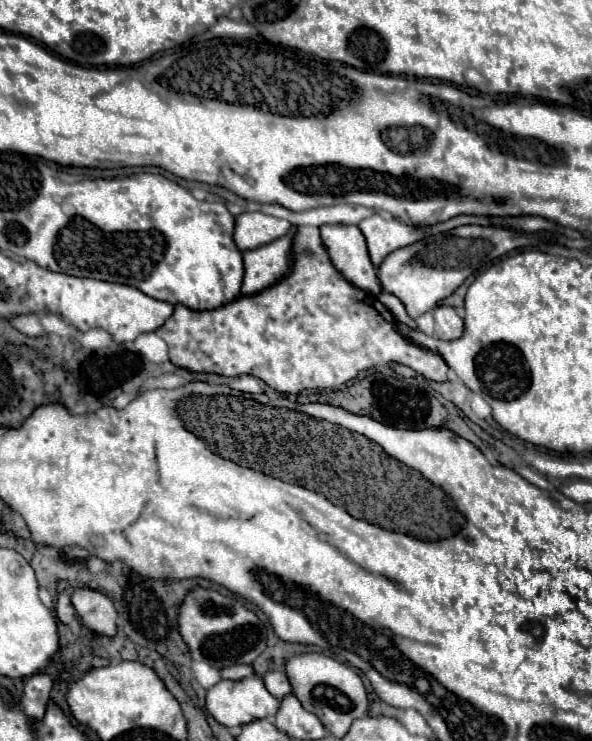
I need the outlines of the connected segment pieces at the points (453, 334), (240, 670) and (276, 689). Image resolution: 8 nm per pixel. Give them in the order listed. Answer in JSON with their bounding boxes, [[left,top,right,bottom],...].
[[435,306,463,340],[221,664,255,680],[263,670,293,700]]

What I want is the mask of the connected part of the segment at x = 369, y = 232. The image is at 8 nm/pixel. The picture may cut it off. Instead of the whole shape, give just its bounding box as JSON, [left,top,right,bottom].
[359,214,471,270]

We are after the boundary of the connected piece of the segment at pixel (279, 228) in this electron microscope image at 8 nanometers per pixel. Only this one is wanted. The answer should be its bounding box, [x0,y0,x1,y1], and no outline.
[233,212,291,250]

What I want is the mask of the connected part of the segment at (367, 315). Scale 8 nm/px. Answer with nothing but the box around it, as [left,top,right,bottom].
[155,226,449,394]

